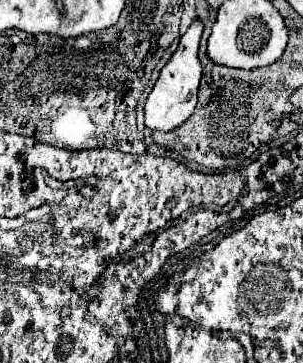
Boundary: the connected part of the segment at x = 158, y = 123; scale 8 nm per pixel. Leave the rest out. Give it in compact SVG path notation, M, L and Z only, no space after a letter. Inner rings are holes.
M196 19L188 31L182 35L180 45L176 53L170 57L170 61L164 65L160 71L160 77L150 91L146 105L144 105L144 123L148 129L158 129L158 131L172 131L178 125L182 125L196 107L196 95L198 95L198 85L202 77L202 65L198 61L198 47L200 47L200 37L202 37L202 21Z

